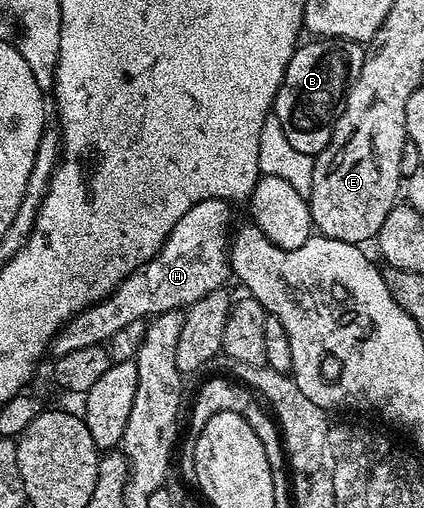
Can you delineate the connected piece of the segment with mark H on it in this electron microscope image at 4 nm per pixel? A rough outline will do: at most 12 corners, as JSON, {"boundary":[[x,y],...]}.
{"boundary":[[192,205],[153,257],[54,336],[105,344],[232,275],[230,207]]}

